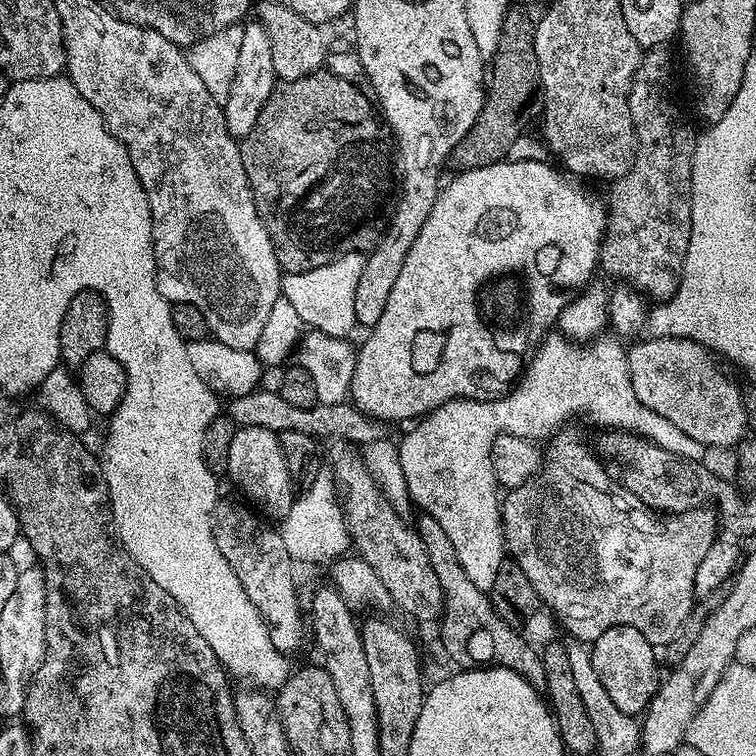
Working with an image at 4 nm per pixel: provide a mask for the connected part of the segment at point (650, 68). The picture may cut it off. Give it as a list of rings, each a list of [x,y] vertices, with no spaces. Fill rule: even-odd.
[[[661,46],[651,49],[643,57],[640,69],[636,71],[636,76],[632,79],[632,93],[628,95],[628,109],[630,110],[630,118],[632,125],[636,131],[636,157],[632,163],[632,168],[625,176],[620,176],[616,180],[611,181],[612,188],[606,195],[606,211],[608,213],[608,226],[604,229],[604,240],[600,243],[600,263],[599,267],[602,272],[608,276],[613,276],[616,282],[623,282],[627,287],[635,288],[637,292],[645,297],[651,298],[653,301],[663,302],[668,300],[678,290],[680,285],[680,275],[682,274],[682,266],[686,258],[686,250],[690,246],[690,226],[692,225],[692,155],[696,149],[697,133],[692,132],[690,125],[684,121],[684,116],[680,113],[680,108],[676,105],[676,100],[672,97],[672,60],[668,57],[667,47]]]

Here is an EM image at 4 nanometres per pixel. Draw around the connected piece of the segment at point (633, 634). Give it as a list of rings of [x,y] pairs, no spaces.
[[[614,626],[591,641],[590,651],[594,670],[598,670],[598,682],[608,691],[610,702],[626,714],[639,717],[654,698],[660,687],[662,671],[656,665],[657,649],[634,626]]]

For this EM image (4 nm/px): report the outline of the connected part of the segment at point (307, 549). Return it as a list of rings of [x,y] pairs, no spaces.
[[[322,474],[314,478],[310,492],[312,492],[312,508],[294,506],[290,514],[286,514],[283,520],[279,521],[278,531],[282,542],[286,542],[286,554],[290,554],[290,558],[297,565],[324,563],[327,565],[341,559],[349,551],[348,523],[344,520],[344,509],[338,499],[338,489],[331,475]]]

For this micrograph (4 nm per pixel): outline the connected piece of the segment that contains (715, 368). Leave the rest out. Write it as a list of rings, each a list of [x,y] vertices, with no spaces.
[[[669,336],[643,339],[638,341],[632,349],[629,347],[626,352],[630,368],[630,382],[634,386],[634,394],[638,394],[638,398],[646,406],[650,406],[654,414],[662,414],[662,418],[674,422],[678,430],[690,434],[690,438],[702,442],[705,446],[712,447],[713,444],[716,448],[729,447],[728,449],[731,449],[745,439],[747,432],[744,431],[749,431],[750,428],[746,396],[740,393],[735,378],[723,368],[725,365],[718,359],[717,353],[693,340]]]

